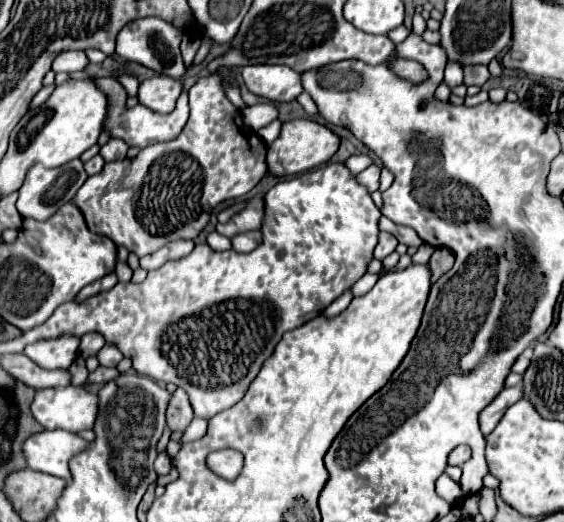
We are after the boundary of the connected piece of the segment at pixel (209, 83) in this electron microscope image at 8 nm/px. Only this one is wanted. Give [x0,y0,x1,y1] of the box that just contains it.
[73,75,267,257]

